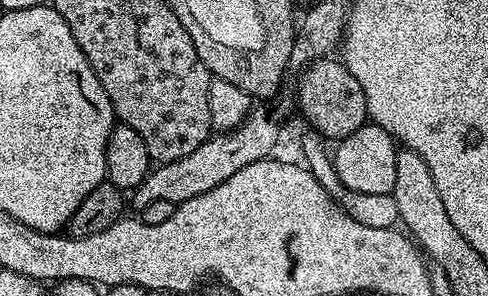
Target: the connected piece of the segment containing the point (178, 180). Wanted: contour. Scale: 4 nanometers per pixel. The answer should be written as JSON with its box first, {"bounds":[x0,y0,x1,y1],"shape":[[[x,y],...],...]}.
{"bounds":[131,107,280,207],"shape":[[[259,107],[253,108],[244,118],[244,122],[235,129],[209,136],[208,140],[182,159],[157,164],[131,194],[131,204],[133,201],[136,207],[143,207],[150,203],[168,201],[175,207],[186,199],[194,199],[194,195],[212,191],[214,187],[218,187],[218,183],[226,183],[230,175],[242,171],[242,167],[250,167],[250,163],[265,160],[279,137],[280,125],[276,122],[275,115]]]}

